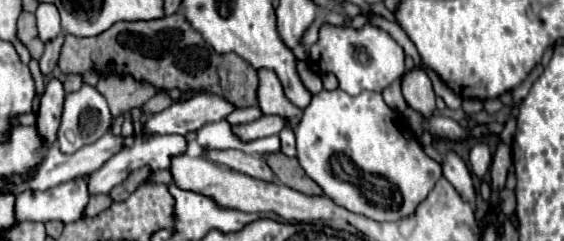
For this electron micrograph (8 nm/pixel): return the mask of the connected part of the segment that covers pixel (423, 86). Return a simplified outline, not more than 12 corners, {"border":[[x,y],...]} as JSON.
{"border":[[421,69],[403,77],[403,97],[429,119],[435,111],[431,79]]}

